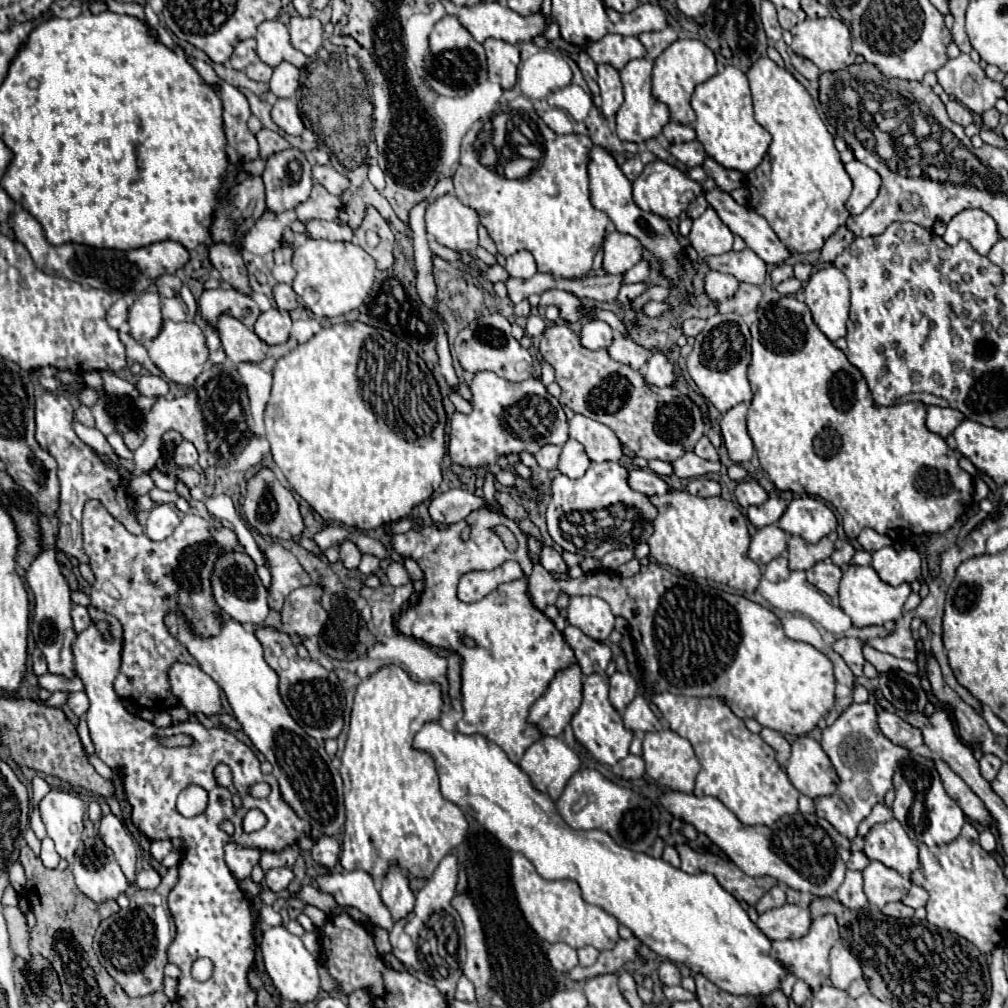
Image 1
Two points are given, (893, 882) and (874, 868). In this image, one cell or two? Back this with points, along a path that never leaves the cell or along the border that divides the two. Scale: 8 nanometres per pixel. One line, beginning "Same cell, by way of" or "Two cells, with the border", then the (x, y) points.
Same cell, by way of (885, 874)

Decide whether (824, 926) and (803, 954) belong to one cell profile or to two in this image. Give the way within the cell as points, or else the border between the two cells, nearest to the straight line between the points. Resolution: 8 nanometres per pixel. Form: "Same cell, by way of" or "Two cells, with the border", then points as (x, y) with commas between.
Same cell, by way of (814, 941)

